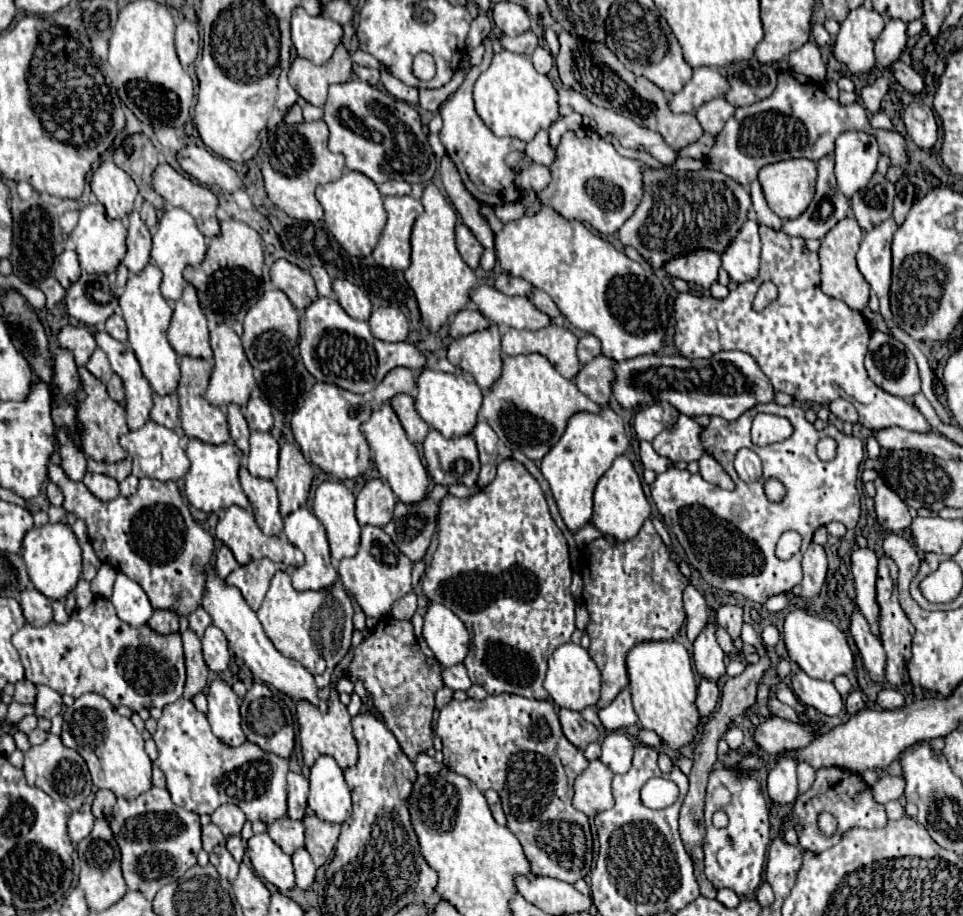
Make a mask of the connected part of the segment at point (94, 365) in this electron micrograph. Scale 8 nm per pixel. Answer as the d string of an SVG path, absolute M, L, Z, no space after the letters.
M97 348L97 350L91 354L91 358L89 358L89 362L85 364L85 368L87 368L95 378L99 378L103 384L107 384L107 382L111 380L111 376L113 376L109 358L107 358L107 354L105 354L101 348Z

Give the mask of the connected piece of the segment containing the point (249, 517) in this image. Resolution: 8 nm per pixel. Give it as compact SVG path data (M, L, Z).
M227 508L221 518L219 518L219 524L217 524L217 530L215 530L215 536L231 548L235 560L243 566L243 564L249 564L253 560L263 560L263 558L269 558L273 562L283 562L287 566L293 566L293 568L299 568L303 566L303 554L297 546L289 544L285 538L275 538L275 536L265 536L261 532L261 528L257 526L255 522L255 516L251 510L243 510L243 508Z

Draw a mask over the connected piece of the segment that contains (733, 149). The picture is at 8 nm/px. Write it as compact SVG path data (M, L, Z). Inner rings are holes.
M783 70L779 72L777 88L769 98L735 110L733 118L729 118L725 128L715 136L715 144L705 156L705 166L723 172L739 184L751 184L753 180L757 180L757 172L767 164L789 158L809 158L817 162L821 156L833 152L835 138L849 128L869 132L877 138L881 154L887 154L891 158L887 176L889 180L897 182L907 162L905 140L901 134L889 130L873 130L861 104L853 102L849 106L839 106L825 94L825 90L817 82L811 82L807 76L793 70Z

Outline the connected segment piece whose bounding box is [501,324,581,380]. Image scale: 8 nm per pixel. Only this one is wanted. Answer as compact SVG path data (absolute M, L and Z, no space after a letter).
M557 324L541 330L515 330L509 328L501 338L501 352L503 356L519 356L519 354L543 354L561 376L573 380L579 370L581 362L577 358L577 336Z

